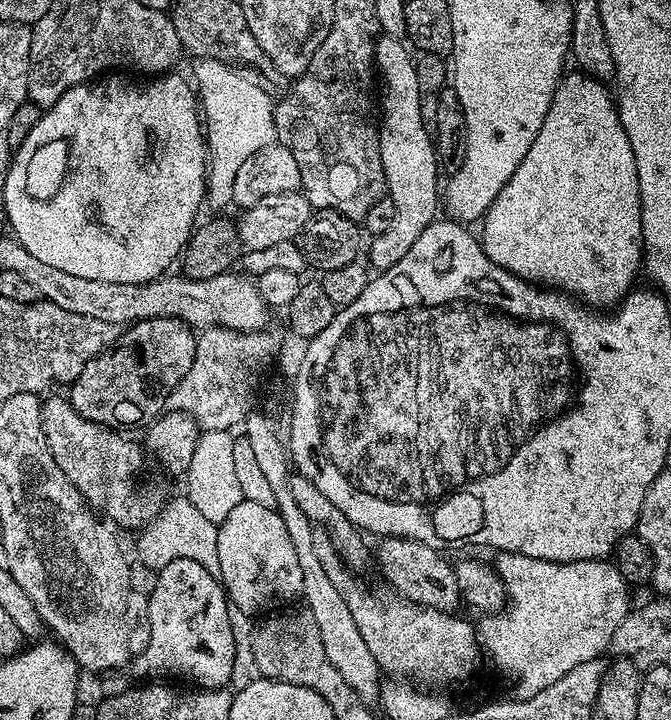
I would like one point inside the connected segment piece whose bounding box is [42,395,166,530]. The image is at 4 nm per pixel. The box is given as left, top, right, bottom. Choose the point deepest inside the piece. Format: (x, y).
(105, 467)

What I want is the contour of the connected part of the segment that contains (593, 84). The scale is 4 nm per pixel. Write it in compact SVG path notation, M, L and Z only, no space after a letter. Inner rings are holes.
M572 70L561 79L542 130L534 138L534 146L526 150L526 158L514 170L510 182L502 186L482 221L482 243L490 262L537 286L559 290L596 310L619 305L633 291L644 258L638 166L630 138L626 138L626 130L620 125L617 101L604 88L607 87L601 81L579 70Z

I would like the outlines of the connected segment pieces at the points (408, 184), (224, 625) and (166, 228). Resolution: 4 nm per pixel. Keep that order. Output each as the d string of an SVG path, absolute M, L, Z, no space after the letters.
M381 35L376 42L376 66L378 73L378 84L384 87L384 93L378 96L378 127L380 129L380 157L382 158L382 170L384 171L384 187L387 199L394 202L394 223L390 230L375 237L368 248L367 263L373 269L383 270L394 266L405 256L406 250L418 242L418 234L426 230L432 221L437 219L436 204L438 208L438 184L436 188L436 172L438 173L438 161L436 158L436 145L433 133L429 125L422 118L420 109L420 91L418 90L418 70L413 53L409 45L403 39L395 36Z
M178 558L175 563L166 565L155 573L156 589L151 589L148 597L150 614L150 642L131 661L130 668L144 678L172 678L181 676L181 681L191 682L201 688L224 688L231 678L234 666L235 644L231 634L230 601L225 595L224 585L215 575L190 558Z
M160 74L148 78L145 84L136 80L108 80L105 84L89 82L79 84L62 98L53 108L47 109L40 120L26 134L26 138L15 149L8 165L8 173L2 182L4 188L4 212L8 215L11 235L27 252L34 254L41 262L54 266L54 270L66 270L66 274L74 274L77 278L90 278L98 282L118 282L119 284L142 284L159 280L169 271L172 259L183 253L192 229L198 223L196 215L200 212L200 204L206 200L206 181L208 178L208 150L206 132L198 115L198 96L193 85L188 84L176 74Z

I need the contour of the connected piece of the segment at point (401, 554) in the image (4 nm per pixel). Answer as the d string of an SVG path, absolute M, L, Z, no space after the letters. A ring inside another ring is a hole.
M401 536L383 537L377 544L374 558L383 576L390 582L389 587L397 595L424 608L453 611L461 603L455 567L443 557L439 549L426 546L416 539Z

